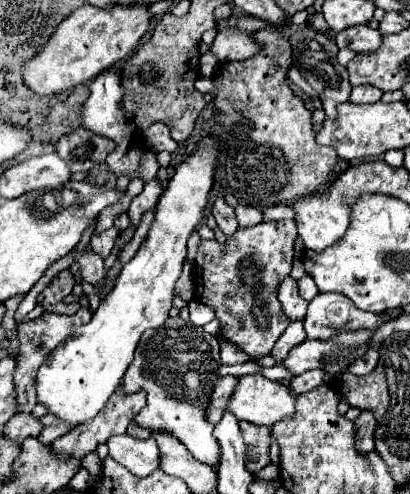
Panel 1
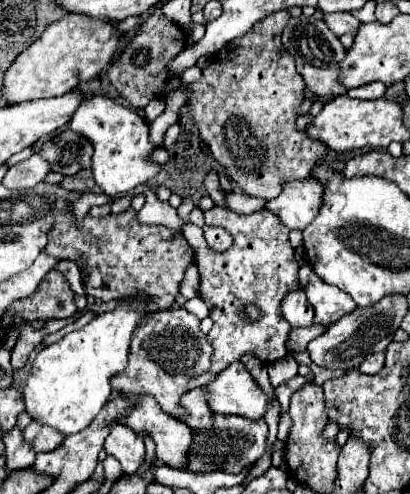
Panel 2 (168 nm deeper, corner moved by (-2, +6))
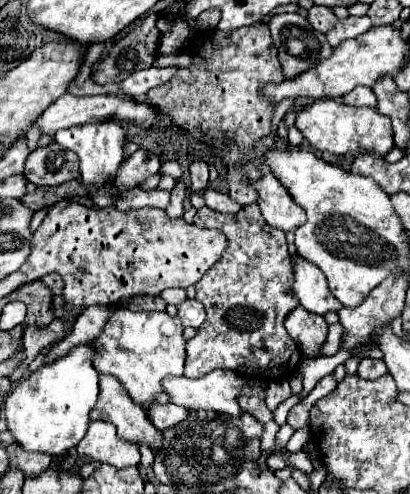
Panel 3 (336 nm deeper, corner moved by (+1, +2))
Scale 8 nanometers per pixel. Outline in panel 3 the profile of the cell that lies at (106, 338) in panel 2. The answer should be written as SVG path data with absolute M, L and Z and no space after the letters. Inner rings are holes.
M84 342L74 346L62 358L52 364L44 364L22 380L6 398L4 414L8 430L14 434L16 442L30 452L48 452L52 456L64 454L74 448L86 434L90 424L90 410L98 400L98 370L92 358L96 356L96 346Z

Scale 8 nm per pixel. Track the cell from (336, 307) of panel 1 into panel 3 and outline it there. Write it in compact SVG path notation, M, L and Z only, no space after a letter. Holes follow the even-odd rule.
M302 258L292 260L292 264L296 276L294 294L308 312L326 314L326 312L338 312L338 308L342 308L342 304L334 298L334 294L330 294L328 282L322 270L318 270L318 266Z

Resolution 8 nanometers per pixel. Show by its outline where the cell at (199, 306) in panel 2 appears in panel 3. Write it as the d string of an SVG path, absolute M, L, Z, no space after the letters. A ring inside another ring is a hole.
M184 300L180 306L178 306L178 318L182 318L184 326L194 326L194 328L200 328L200 324L204 322L204 306L198 302L198 300Z

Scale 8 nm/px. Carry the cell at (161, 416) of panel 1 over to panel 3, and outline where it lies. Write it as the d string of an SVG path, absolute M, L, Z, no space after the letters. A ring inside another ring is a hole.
M116 308L102 334L94 340L94 346L98 346L98 358L94 360L96 370L100 374L116 376L128 390L130 398L148 408L156 404L156 396L162 392L162 380L170 374L184 372L184 326L178 316L172 318L166 312L132 312L128 308Z

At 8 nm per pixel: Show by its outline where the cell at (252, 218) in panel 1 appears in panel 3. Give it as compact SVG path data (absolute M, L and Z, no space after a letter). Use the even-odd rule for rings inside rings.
M208 188L204 192L204 200L206 200L206 206L216 210L216 212L222 212L222 214L236 214L242 210L242 206L238 206L236 200L232 200L228 194L222 194L222 192L216 192L212 188Z

